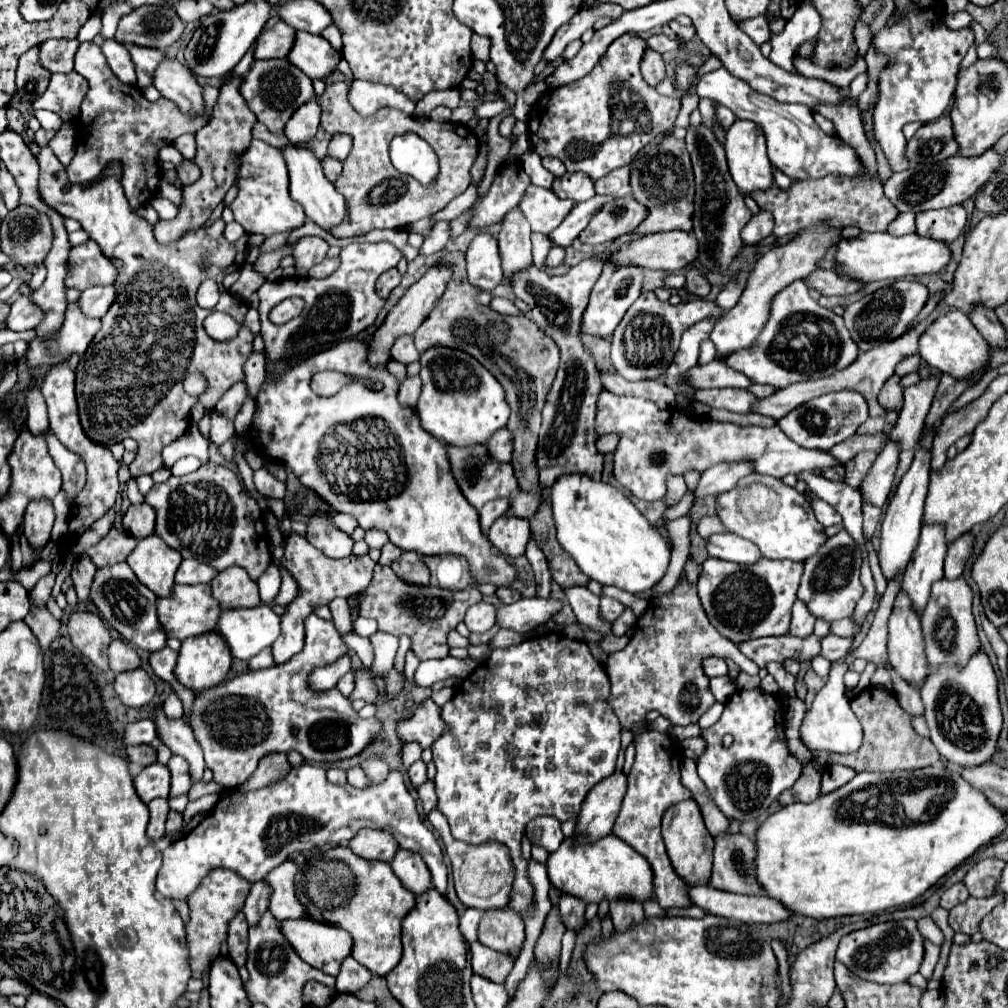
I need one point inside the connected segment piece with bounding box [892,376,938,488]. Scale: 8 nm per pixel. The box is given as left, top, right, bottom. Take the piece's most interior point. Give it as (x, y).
(917, 399)

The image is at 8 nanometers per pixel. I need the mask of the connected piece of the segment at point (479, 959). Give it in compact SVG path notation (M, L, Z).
M472 942L470 944L472 950L472 970L474 974L482 974L486 978L490 978L492 982L500 982L504 984L506 976L510 974L512 966L514 966L514 958L500 954L480 942Z

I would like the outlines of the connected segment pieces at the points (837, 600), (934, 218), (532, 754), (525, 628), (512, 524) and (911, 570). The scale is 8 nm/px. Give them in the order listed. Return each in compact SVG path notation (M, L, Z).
M842 528L836 536L824 542L820 552L816 552L816 558L806 560L798 598L808 604L808 610L816 618L824 618L828 622L850 618L856 602L864 594L864 586L860 582L860 566L862 566L862 550L854 542L854 538Z
M950 206L944 210L928 210L916 214L916 234L940 242L954 242L966 226L966 210L962 206Z
M550 632L532 640L524 640L516 646L508 646L508 648L496 648L488 660L482 662L482 666L478 670L474 670L468 678L462 680L462 684L458 686L456 694L442 706L442 718L448 724L448 728L444 730L444 734L432 744L432 752L434 752L434 764L436 764L436 794L438 794L438 810L448 818L448 824L452 828L452 836L464 842L486 842L486 840L496 840L508 846L512 862L514 862L514 870L516 870L516 878L514 878L514 886L512 886L512 898L508 902L506 908L514 910L516 914L524 914L528 908L534 906L534 886L528 880L528 862L524 862L522 858L522 848L520 848L520 840L522 840L522 832L526 828L526 824L536 818L536 816L556 816L560 822L566 822L570 818L576 818L580 812L580 806L588 794L588 790L598 784L600 780L604 780L608 774L614 772L616 766L616 758L618 758L618 750L620 750L620 722L618 716L614 714L612 706L608 704L608 696L610 696L610 680L604 672L604 668L592 658L588 646L582 640L570 640L564 634L558 632Z
M520 598L514 604L506 604L500 606L496 612L496 624L500 628L506 630L514 630L520 634L528 634L532 632L536 626L546 624L548 618L560 610L560 602L548 598L548 600L540 600L540 598Z
M500 516L488 532L490 544L508 558L518 558L526 552L530 542L530 528L524 518L516 516Z
M938 522L922 524L918 546L912 552L912 560L906 566L902 584L918 614L924 610L930 598L932 582L944 576L946 550L948 550L948 540L944 526Z

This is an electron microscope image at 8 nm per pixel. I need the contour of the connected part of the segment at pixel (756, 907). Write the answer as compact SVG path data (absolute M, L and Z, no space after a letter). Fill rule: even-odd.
M690 886L690 902L704 908L708 914L738 920L744 924L772 924L786 920L790 912L776 900L768 896L744 896L712 886Z

